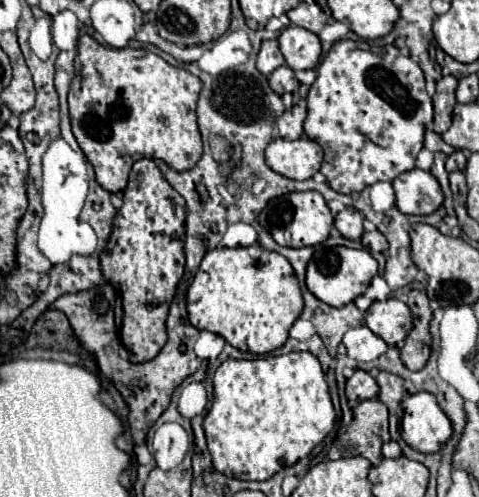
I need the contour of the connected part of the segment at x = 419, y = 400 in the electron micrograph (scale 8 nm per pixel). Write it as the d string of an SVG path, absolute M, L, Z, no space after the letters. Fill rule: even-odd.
M419 391L415 395L405 395L401 405L403 405L403 411L405 411L403 417L401 417L401 437L405 439L405 443L411 445L413 449L421 451L421 453L439 451L447 443L447 439L451 437L453 429L451 429L449 417L445 417L443 409L437 405L437 399L431 393Z

